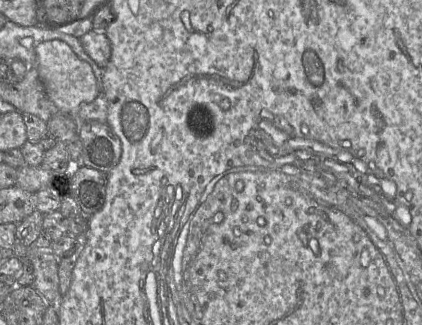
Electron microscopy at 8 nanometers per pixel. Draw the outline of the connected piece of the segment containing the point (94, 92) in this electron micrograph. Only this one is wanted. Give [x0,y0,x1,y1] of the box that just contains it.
[36,40,99,115]

